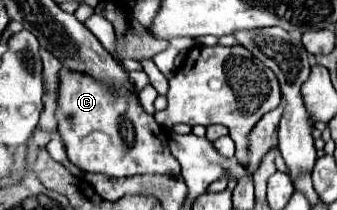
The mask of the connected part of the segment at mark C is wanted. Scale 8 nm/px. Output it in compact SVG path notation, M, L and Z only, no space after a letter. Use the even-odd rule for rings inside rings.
M61 69L59 73L59 89L57 89L57 111L55 111L59 133L67 149L67 157L73 165L77 165L85 173L105 173L109 177L129 177L141 173L167 173L179 175L181 165L171 155L167 147L167 129L161 127L155 117L147 115L137 99L137 93L121 91L115 95L107 83L79 71Z

